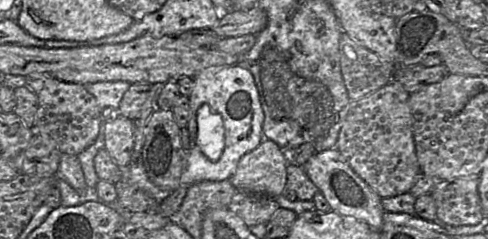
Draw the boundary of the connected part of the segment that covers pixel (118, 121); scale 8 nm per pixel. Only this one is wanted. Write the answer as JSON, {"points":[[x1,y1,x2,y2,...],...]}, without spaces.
{"points":[[117,113,103,122,104,150,120,167,131,161,134,148,134,121]]}

